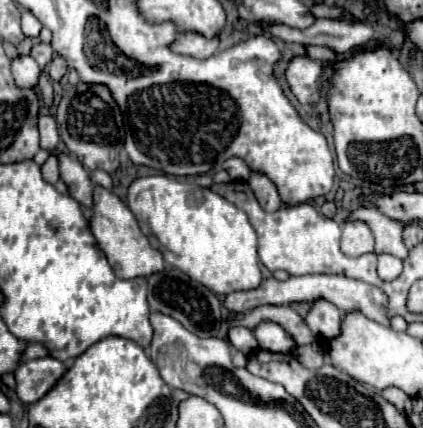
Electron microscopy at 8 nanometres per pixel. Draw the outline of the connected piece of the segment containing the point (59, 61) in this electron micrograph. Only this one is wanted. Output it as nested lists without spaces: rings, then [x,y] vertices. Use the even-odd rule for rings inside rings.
[[[54,56],[54,60],[52,60],[50,66],[48,66],[48,72],[50,72],[50,78],[52,78],[52,80],[60,80],[60,78],[68,72],[66,60],[64,60],[62,56]]]

